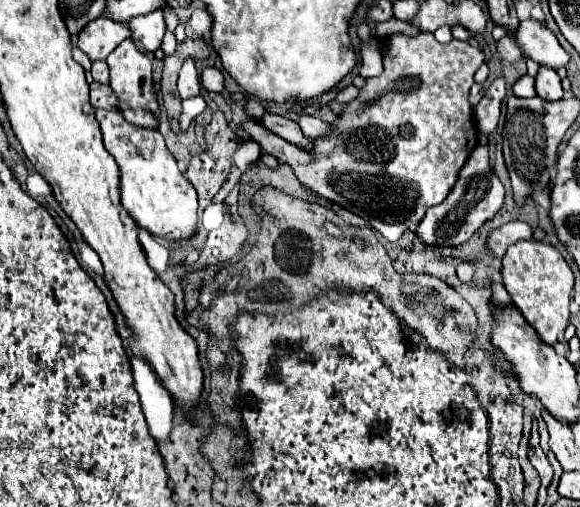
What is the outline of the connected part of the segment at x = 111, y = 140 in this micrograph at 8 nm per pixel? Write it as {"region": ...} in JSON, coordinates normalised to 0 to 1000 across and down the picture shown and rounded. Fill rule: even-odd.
{"region":[[[166,217],[166,237],[176,252],[179,288],[197,308],[207,331],[207,391],[224,426],[266,465],[290,473],[328,469],[338,458],[341,387],[334,367],[310,339],[300,308],[290,300],[272,256],[238,252],[214,237],[203,217]]]}

